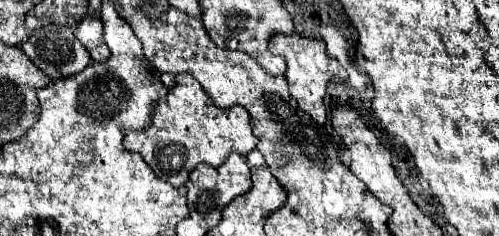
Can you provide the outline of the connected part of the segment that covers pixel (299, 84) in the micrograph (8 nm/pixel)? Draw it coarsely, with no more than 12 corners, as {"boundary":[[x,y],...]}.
{"boundary":[[274,35],[286,59],[290,95],[324,127],[324,95],[346,79],[322,39]]}

